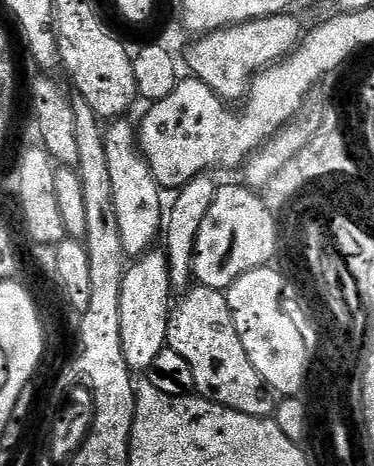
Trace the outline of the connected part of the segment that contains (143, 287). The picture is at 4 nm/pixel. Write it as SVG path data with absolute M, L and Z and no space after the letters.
M152 248L134 259L135 266L128 265L123 271L121 284L121 352L125 352L125 364L132 372L147 372L161 350L167 345L167 325L171 319L173 287L169 276L169 260L162 249Z

